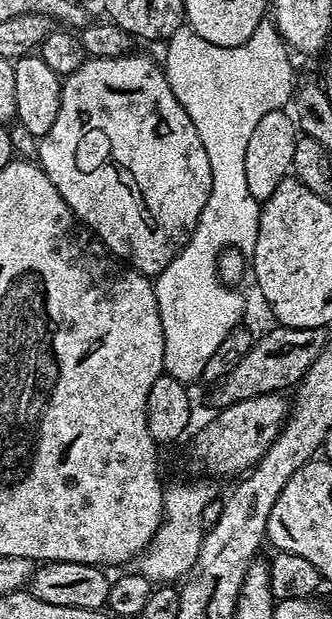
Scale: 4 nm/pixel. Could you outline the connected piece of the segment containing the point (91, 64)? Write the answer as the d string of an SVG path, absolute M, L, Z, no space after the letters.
M128 54L117 58L89 58L73 75L63 80L61 94L61 110L57 110L57 122L53 122L53 130L39 140L39 158L37 164L57 186L61 198L73 210L76 220L84 224L95 237L101 241L112 256L124 264L137 269L148 278L154 278L165 270L165 266L175 256L177 249L191 239L191 231L201 218L201 210L205 210L205 202L209 202L211 189L211 171L209 170L209 154L205 154L205 146L201 146L201 137L197 135L197 126L193 126L193 118L185 114L181 102L173 94L167 81L167 74L158 63L155 64L147 56Z

